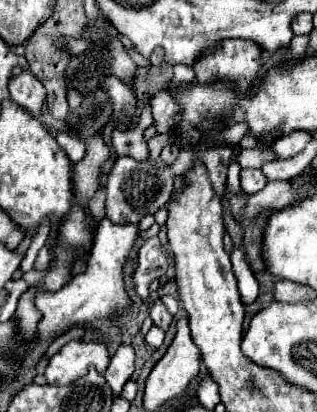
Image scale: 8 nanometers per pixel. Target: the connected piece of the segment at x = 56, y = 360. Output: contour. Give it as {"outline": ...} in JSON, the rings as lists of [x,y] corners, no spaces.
{"outline":[[[72,340],[50,358],[44,376],[48,384],[64,386],[82,378],[90,366],[94,366],[98,372],[104,372],[108,362],[110,358],[104,342]]]}

